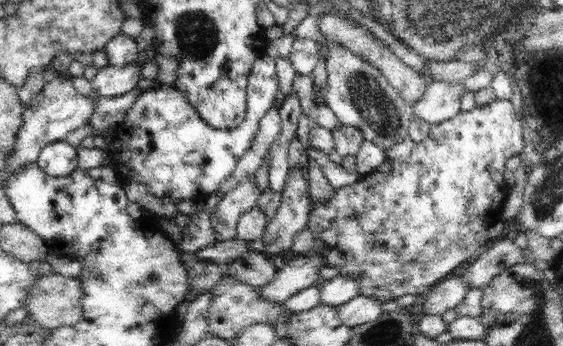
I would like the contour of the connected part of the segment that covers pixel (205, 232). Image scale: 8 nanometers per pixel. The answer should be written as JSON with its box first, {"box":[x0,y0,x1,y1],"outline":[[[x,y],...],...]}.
{"box":[178,191,223,253],"outline":[[[221,191],[209,194],[206,201],[197,202],[195,213],[182,231],[182,243],[178,248],[187,253],[196,253],[200,248],[213,245],[218,234],[211,223],[211,213],[223,199]]]}

